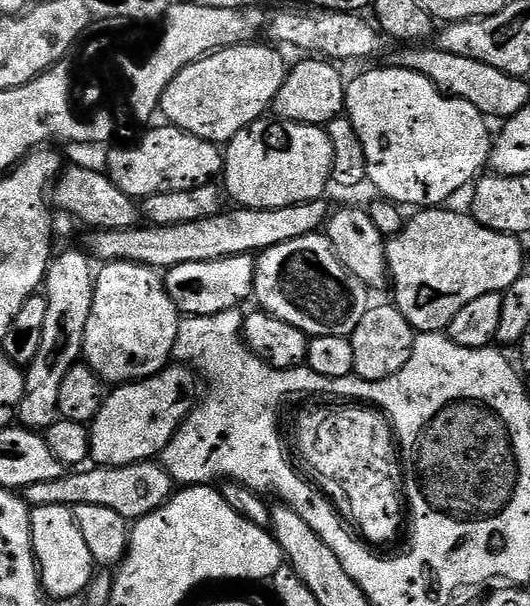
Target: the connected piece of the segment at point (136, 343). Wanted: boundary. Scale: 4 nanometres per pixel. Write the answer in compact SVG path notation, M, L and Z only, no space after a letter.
M108 261L101 268L94 279L92 311L84 327L82 357L85 364L106 383L129 383L154 377L171 364L180 320L178 309L166 290L163 274L157 269L149 269L147 265L137 265L131 261Z

